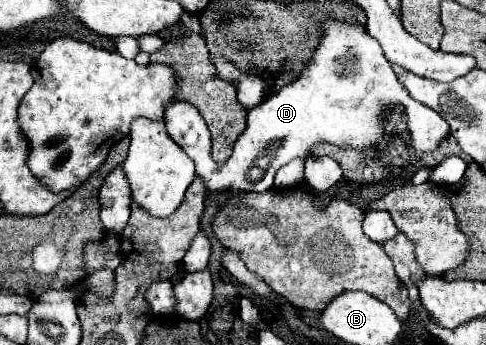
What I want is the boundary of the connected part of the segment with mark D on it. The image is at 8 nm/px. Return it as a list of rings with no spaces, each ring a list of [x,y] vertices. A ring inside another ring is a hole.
[[[332,19],[332,21],[322,23],[322,29],[324,29],[324,37],[320,39],[320,45],[316,47],[304,73],[296,81],[282,87],[278,93],[264,99],[260,105],[256,105],[248,113],[248,127],[238,137],[236,147],[234,147],[234,155],[226,163],[215,163],[212,159],[209,147],[211,146],[210,131],[194,105],[190,105],[186,101],[176,101],[166,109],[166,117],[164,117],[166,131],[184,149],[184,153],[196,163],[196,175],[204,181],[206,193],[220,195],[230,189],[232,191],[268,191],[268,189],[272,189],[274,175],[282,165],[286,165],[288,161],[292,161],[296,157],[302,157],[302,159],[308,157],[308,149],[320,141],[328,141],[338,147],[352,147],[358,151],[368,149],[368,147],[376,145],[382,137],[384,109],[388,105],[396,105],[396,103],[404,105],[404,109],[406,109],[406,125],[410,131],[410,145],[416,151],[432,151],[440,145],[442,139],[446,139],[446,135],[450,133],[448,123],[440,117],[440,113],[422,105],[420,101],[414,101],[406,93],[406,89],[398,81],[394,69],[390,67],[388,59],[384,57],[382,47],[378,45],[378,41],[374,37],[368,35],[368,31],[364,27],[348,25],[348,23]]]

